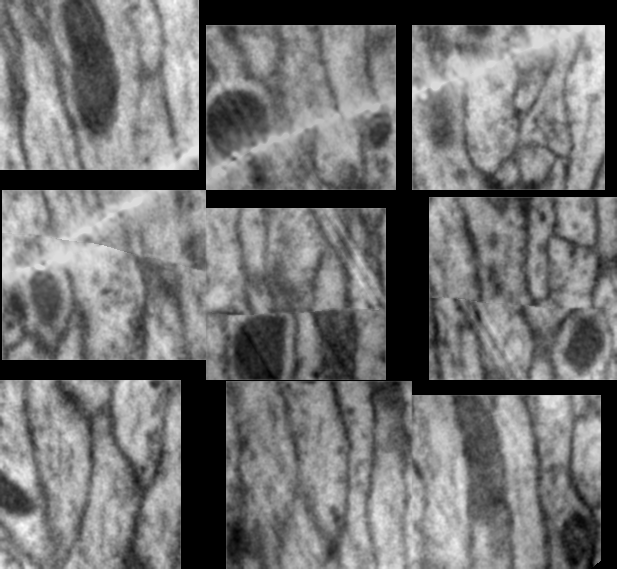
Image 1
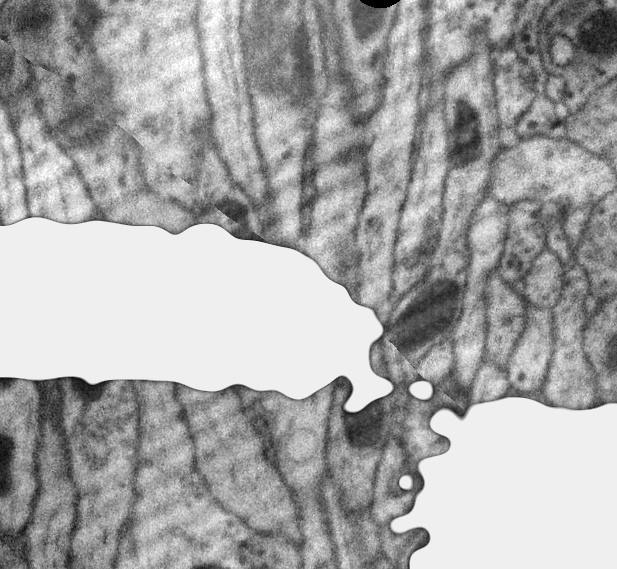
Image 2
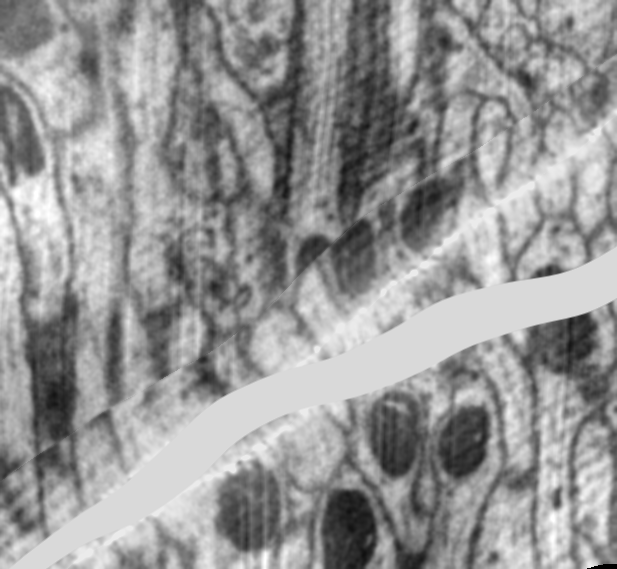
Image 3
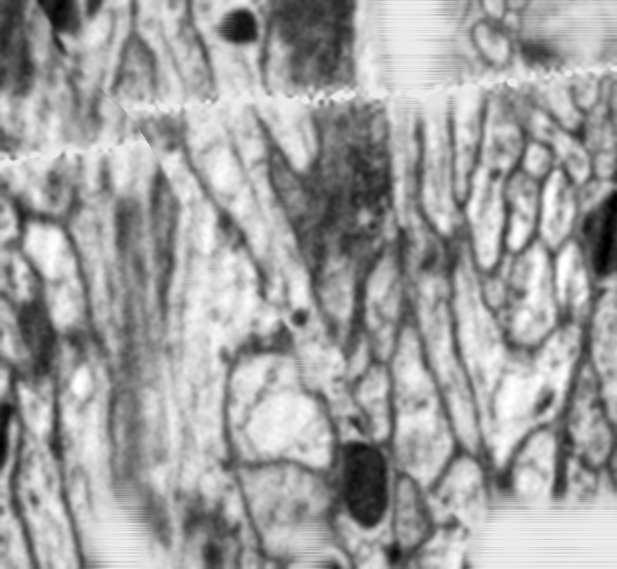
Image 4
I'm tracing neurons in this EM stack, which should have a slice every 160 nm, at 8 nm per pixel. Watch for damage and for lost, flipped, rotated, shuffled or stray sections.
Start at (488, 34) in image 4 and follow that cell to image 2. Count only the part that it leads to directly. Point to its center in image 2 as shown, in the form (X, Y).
(563, 177)

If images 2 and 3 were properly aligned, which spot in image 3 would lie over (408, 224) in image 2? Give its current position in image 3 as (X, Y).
(381, 122)

